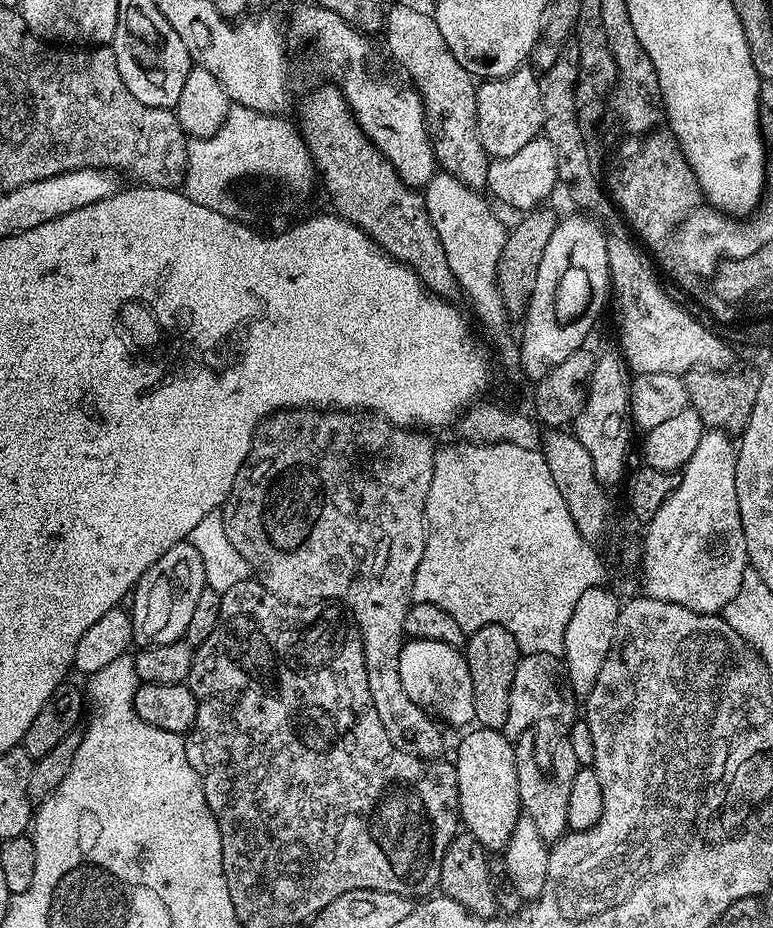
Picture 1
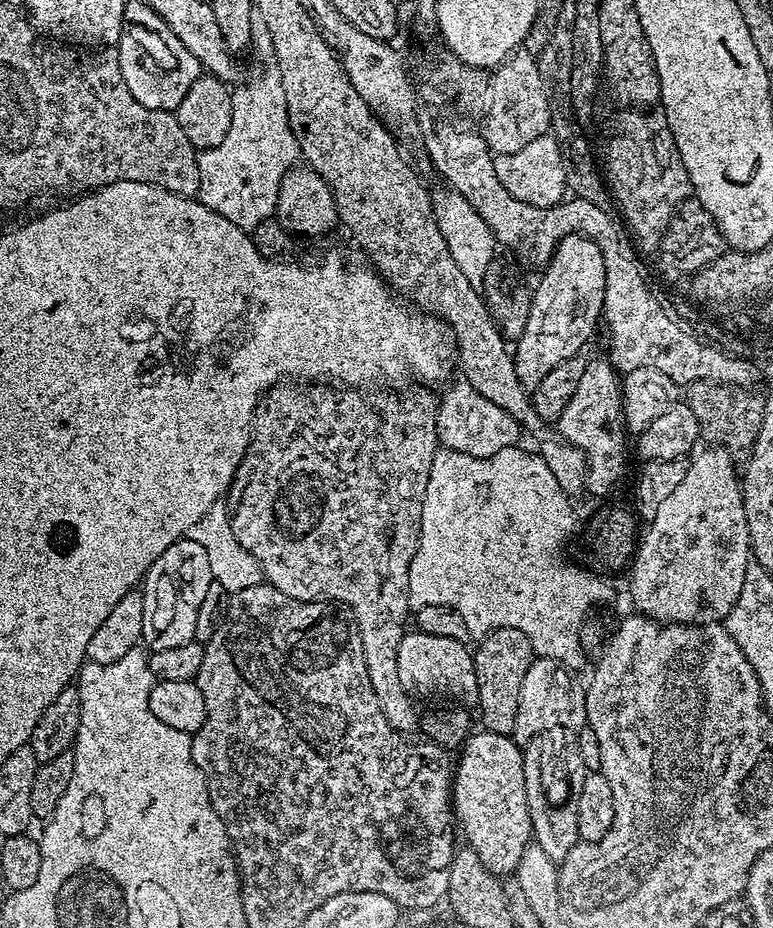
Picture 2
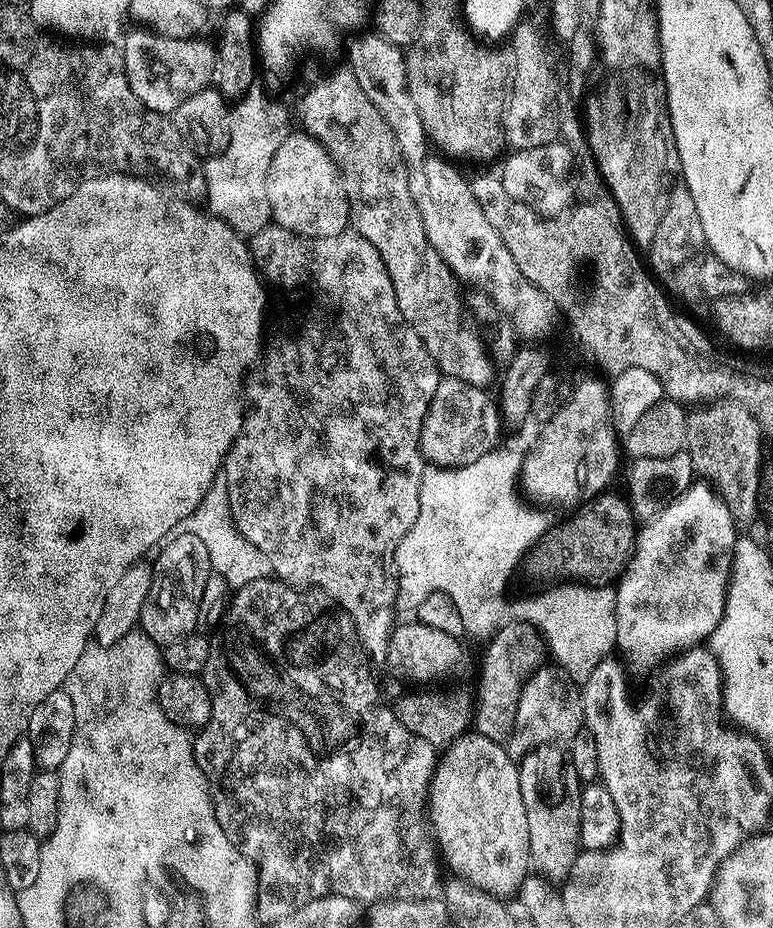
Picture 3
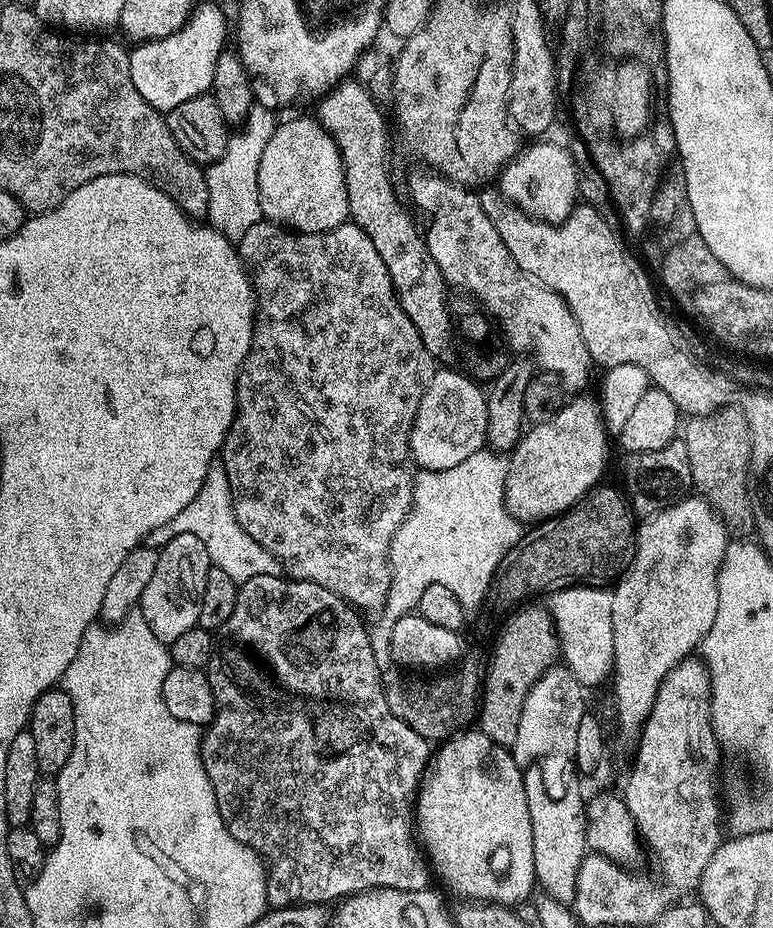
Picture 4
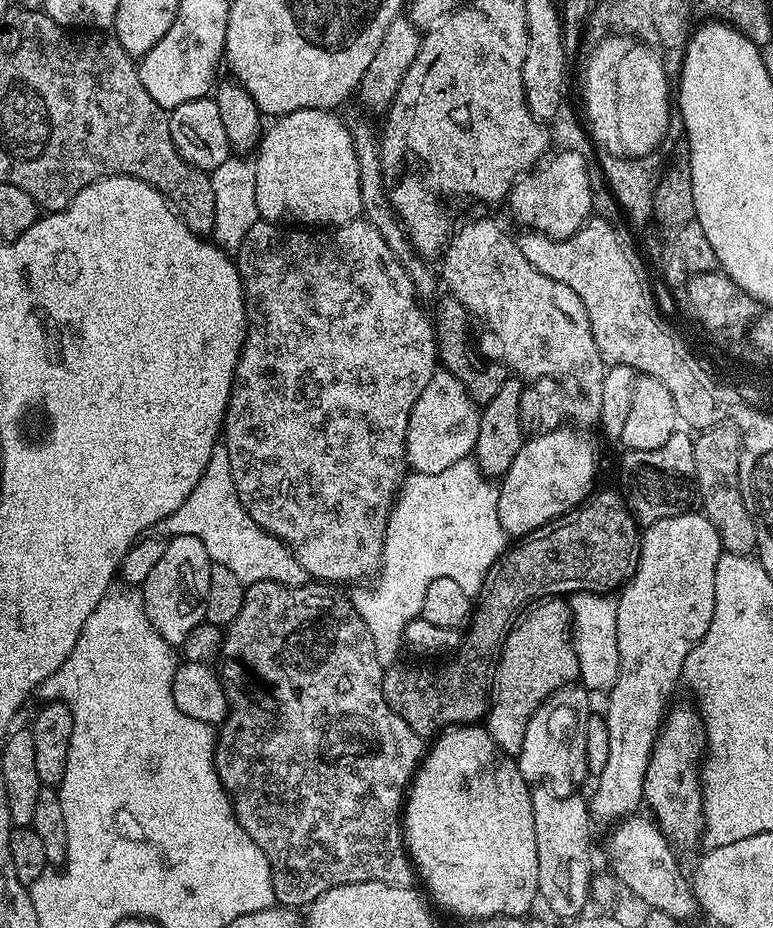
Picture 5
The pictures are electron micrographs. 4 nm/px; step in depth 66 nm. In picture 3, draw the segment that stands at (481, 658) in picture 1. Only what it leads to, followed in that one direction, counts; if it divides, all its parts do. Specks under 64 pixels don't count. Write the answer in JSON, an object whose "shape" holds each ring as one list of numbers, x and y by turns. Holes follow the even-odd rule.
{"shape":[[514,620,504,624,487,641,488,649,484,652,484,661,480,664,480,685,474,691,474,728,486,738,508,742,512,739,514,718,518,714,518,698,524,689,524,683,541,667,543,656,546,656,546,645,543,636,533,624,525,620]]}

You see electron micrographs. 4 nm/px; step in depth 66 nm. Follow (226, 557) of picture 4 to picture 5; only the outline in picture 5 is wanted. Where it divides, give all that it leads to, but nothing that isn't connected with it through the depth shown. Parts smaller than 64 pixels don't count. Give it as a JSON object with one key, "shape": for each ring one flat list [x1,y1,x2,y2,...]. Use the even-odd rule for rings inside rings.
{"shape":[[217,446,210,454,210,462,198,478,198,486,190,490,190,498,166,518,162,518,150,530,151,535,161,538,174,536,197,536,206,546,210,558,217,564,234,570,246,586,263,580,273,580,279,584,307,584,310,577,294,558,294,554,277,536,265,532,250,518,238,498,234,486,234,474,230,470,228,451]]}

